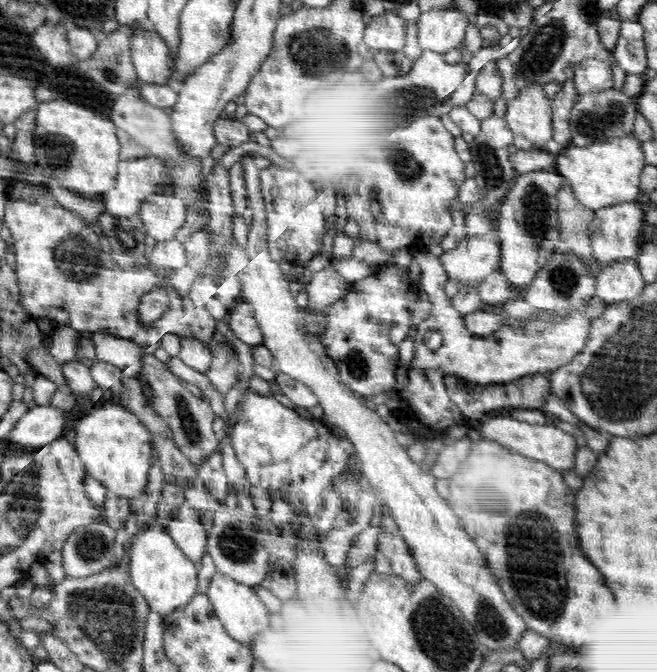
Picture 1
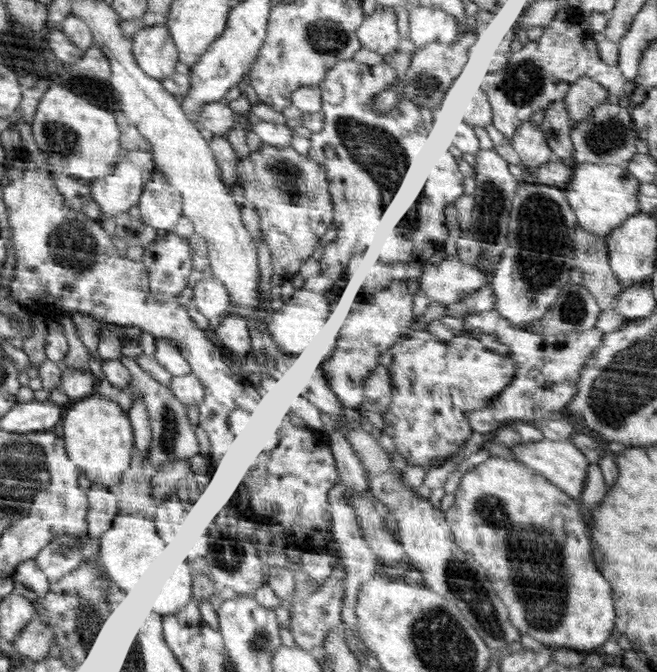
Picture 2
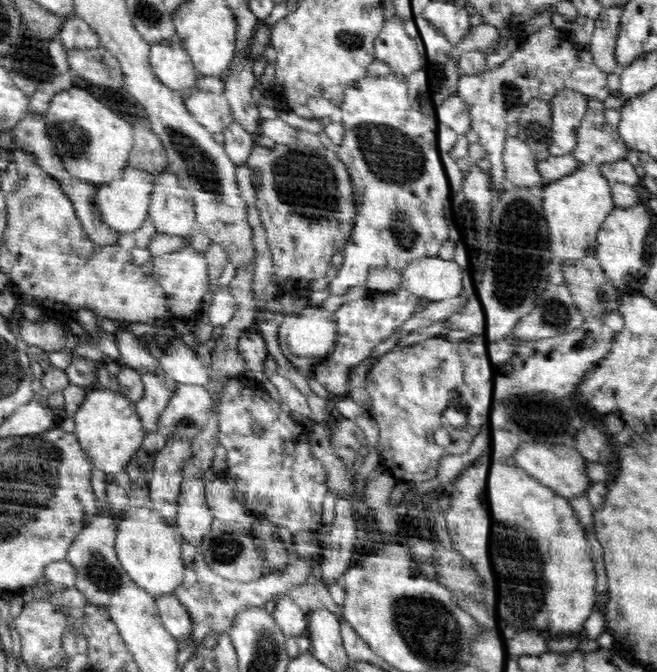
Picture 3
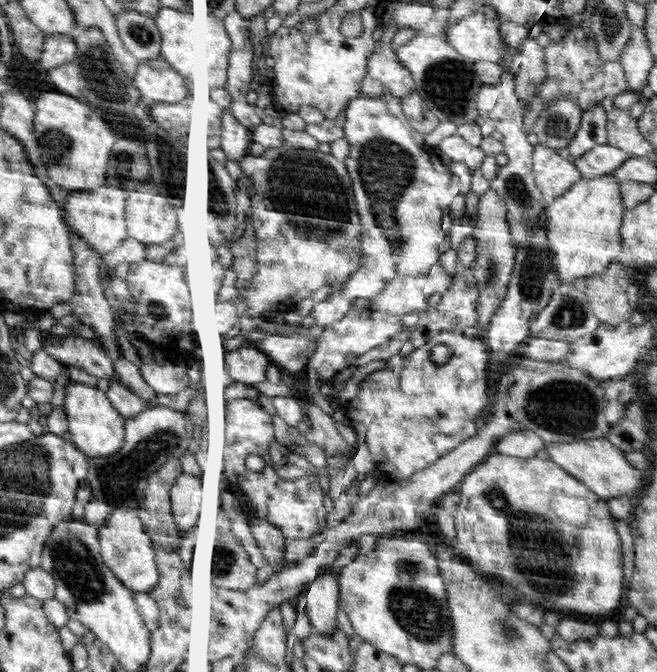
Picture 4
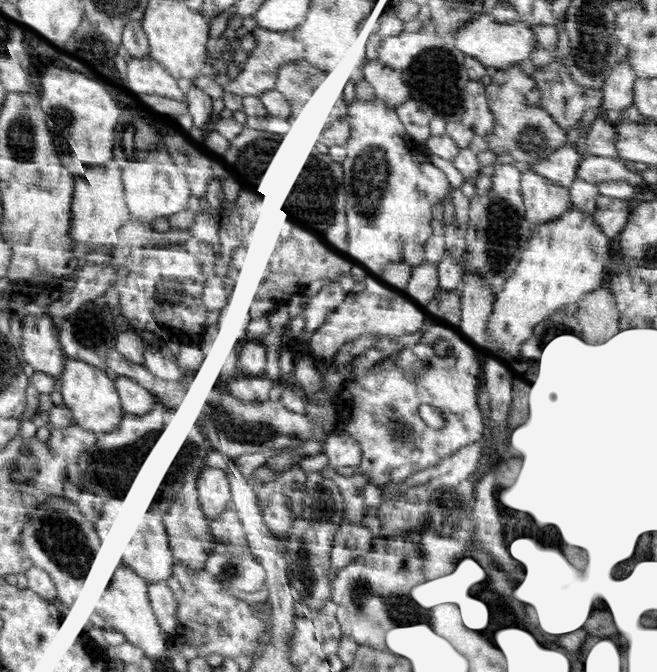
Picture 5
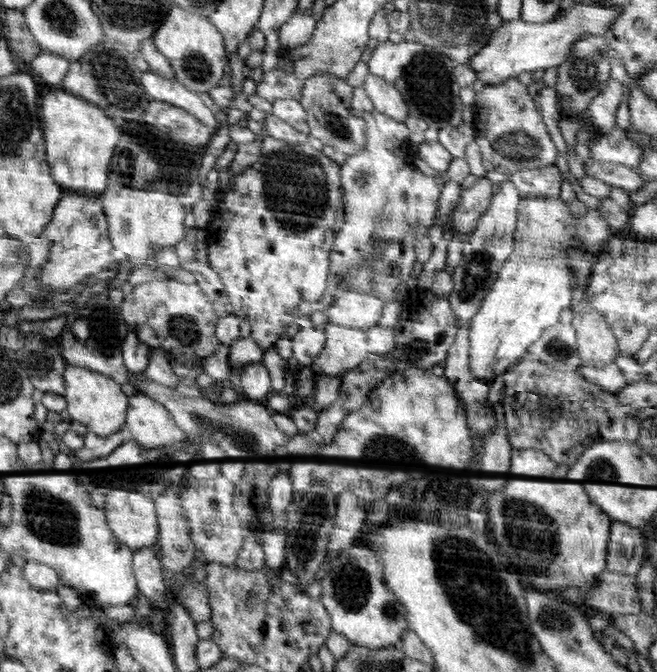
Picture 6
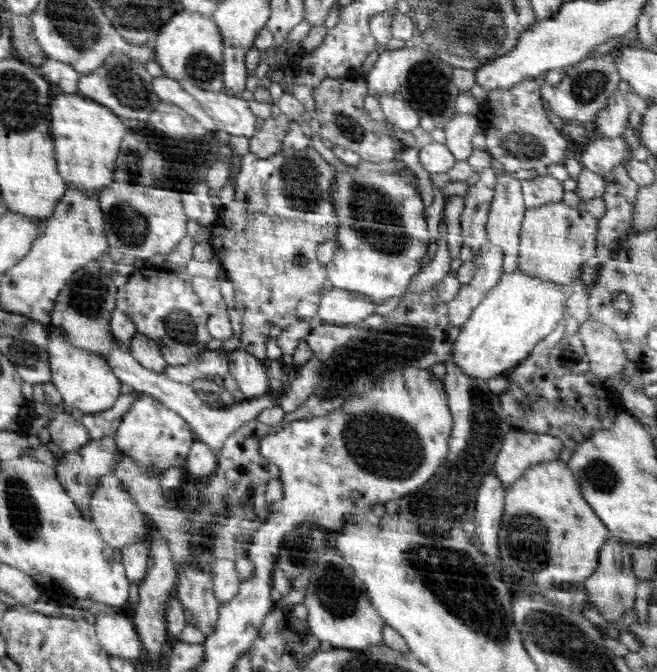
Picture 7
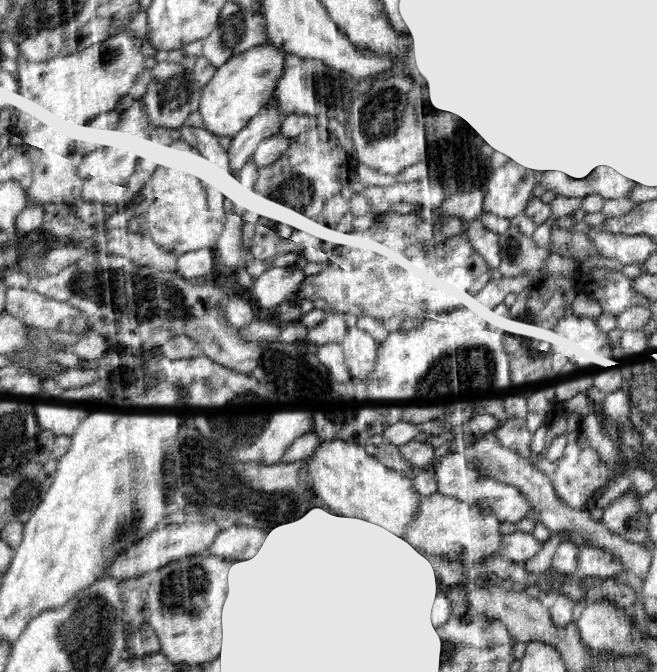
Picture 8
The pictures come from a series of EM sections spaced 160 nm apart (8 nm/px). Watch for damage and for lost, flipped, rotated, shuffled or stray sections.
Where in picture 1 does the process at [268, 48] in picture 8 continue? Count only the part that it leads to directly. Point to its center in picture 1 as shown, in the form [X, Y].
[117, 449]

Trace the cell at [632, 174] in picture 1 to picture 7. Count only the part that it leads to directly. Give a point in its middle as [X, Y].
[521, 312]

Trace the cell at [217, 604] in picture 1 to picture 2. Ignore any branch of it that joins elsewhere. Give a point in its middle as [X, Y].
[250, 632]

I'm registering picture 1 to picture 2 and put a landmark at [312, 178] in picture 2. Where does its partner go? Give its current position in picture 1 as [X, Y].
[310, 189]

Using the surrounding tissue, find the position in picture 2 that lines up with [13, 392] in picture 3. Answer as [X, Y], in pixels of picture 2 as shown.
[6, 389]

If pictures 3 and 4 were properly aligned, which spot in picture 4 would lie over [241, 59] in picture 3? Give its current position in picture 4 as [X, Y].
[237, 67]

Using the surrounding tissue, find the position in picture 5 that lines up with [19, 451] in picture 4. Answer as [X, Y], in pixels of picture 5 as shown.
[21, 440]

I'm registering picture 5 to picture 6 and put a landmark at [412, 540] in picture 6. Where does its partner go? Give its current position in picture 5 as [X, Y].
[415, 543]

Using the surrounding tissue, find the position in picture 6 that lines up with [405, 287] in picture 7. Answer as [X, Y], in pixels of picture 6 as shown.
[398, 296]

